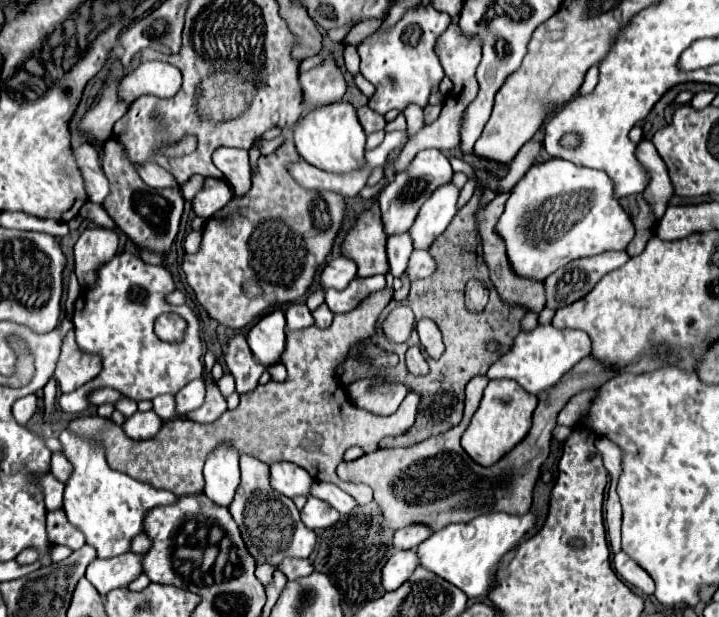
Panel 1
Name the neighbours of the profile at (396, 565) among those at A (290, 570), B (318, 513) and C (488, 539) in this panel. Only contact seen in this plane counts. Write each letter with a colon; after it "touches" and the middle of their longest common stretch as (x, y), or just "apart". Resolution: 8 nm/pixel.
A: apart
B: apart
C: touches (418, 556)

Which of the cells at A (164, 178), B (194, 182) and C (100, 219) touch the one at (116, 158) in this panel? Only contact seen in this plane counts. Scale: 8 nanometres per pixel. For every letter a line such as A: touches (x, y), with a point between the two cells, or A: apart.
A: touches (149, 185)
B: touches (182, 195)
C: touches (109, 215)

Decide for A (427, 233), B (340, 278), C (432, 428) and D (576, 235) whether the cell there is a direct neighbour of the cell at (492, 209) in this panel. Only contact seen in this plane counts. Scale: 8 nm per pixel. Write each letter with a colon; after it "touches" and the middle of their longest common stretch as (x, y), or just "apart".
A: apart
B: apart
C: touches (485, 259)
D: touches (505, 245)

